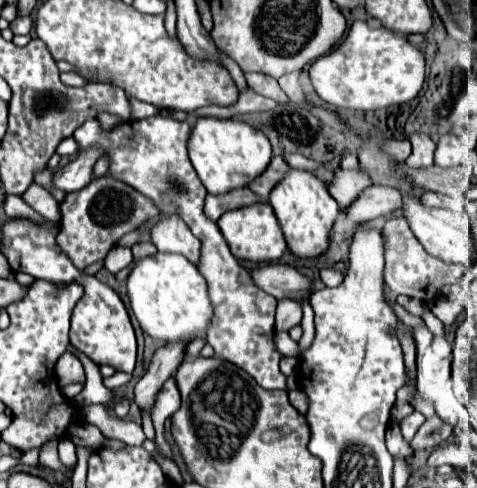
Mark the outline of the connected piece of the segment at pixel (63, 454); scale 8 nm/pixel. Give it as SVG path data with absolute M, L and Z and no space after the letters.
M62 438L58 444L59 459L66 466L74 466L77 461L76 447L69 438Z

